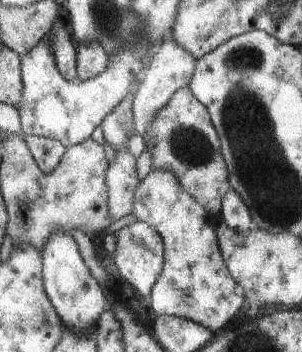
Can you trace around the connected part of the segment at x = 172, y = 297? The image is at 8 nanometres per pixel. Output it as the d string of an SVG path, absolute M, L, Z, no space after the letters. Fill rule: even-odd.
M156 170L139 180L138 188L134 192L133 215L137 220L148 222L160 236L164 238L166 246L166 262L163 274L160 274L158 282L150 294L152 298L151 307L159 316L178 316L193 322L198 322L216 334L224 326L234 320L234 316L242 310L242 306L247 304L247 295L244 288L232 277L231 271L224 261L223 252L219 246L219 236L217 235L217 224L219 219L214 218L210 212L196 198L182 186L182 182L176 174L170 170Z

